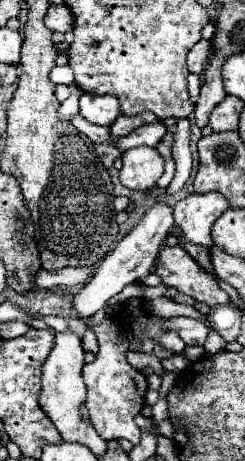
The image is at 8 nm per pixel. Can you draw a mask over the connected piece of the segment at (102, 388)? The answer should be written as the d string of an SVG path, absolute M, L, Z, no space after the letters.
M108 318L102 324L92 326L92 330L98 336L100 350L96 360L92 364L84 364L82 368L82 376L88 386L86 408L90 412L90 420L102 438L128 438L132 444L138 444L140 428L136 426L134 416L140 414L144 406L144 396L148 390L146 376L128 364L126 360L128 338L120 328L120 324Z

